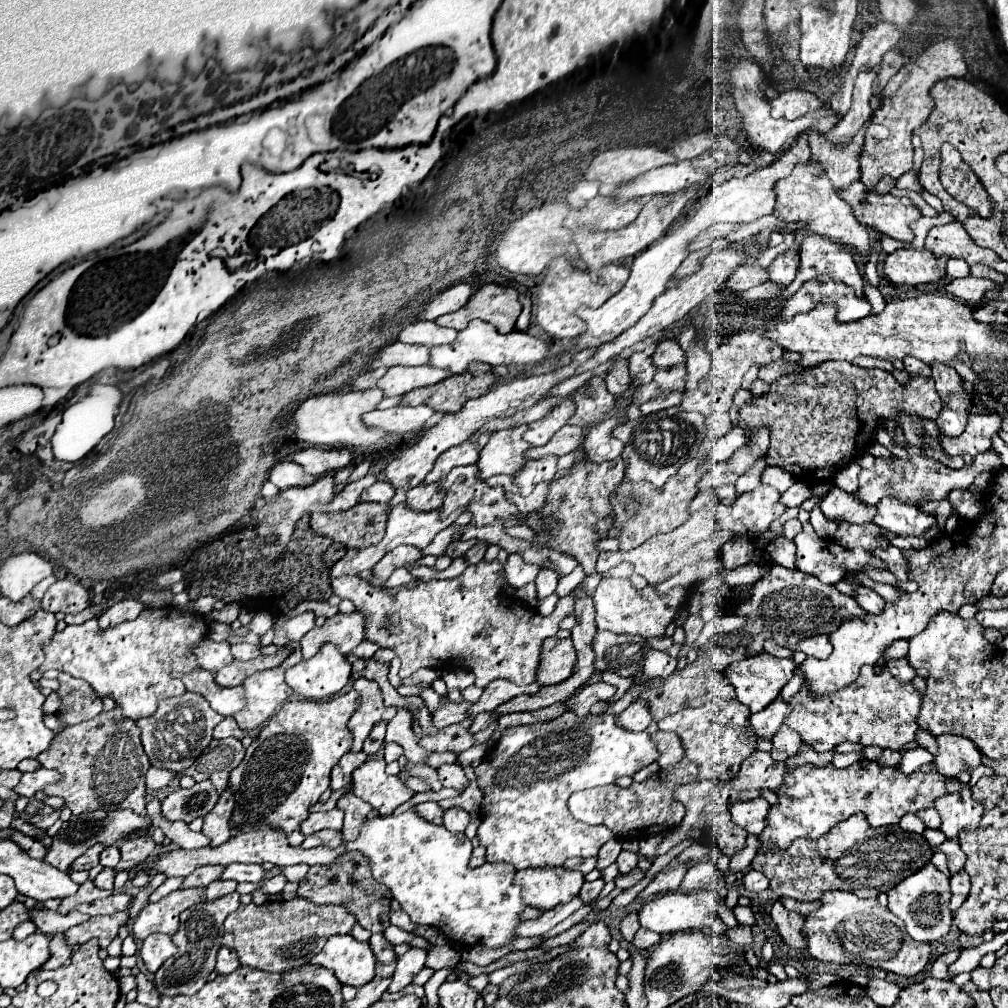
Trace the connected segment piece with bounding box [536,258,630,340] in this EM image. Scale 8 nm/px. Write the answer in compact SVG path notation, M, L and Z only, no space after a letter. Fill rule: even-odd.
M556 258L554 262L550 262L548 272L540 284L540 292L538 292L538 310L536 310L536 322L540 324L540 328L544 332L548 332L554 338L560 340L574 340L578 338L578 334L584 332L586 324L576 316L576 310L580 306L592 306L598 308L602 306L608 298L612 298L616 292L622 290L622 286L626 284L630 276L630 270L626 266L620 264L610 264L602 268L602 274L598 276L598 282L590 280L588 272L578 270L576 266L572 266L570 260L566 258Z

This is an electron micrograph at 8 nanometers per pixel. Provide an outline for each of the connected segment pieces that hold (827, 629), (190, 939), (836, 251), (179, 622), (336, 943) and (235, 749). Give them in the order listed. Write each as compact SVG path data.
M776 564L764 578L760 578L754 584L752 594L746 602L732 600L726 604L726 610L730 614L740 614L740 616L744 616L746 612L748 622L742 630L754 636L754 640L746 644L750 656L764 652L762 650L764 640L774 640L780 646L788 648L816 634L832 634L840 626L840 622L848 618L866 616L866 612L848 594L842 594L834 586L818 582L818 578L810 578L810 574L802 574L800 570L788 570Z
M232 892L212 902L194 904L180 916L180 930L172 936L172 942L178 946L178 952L164 962L164 966L154 974L156 990L160 994L196 994L204 982L208 980L210 972L216 964L216 954L222 948L222 922L230 912L240 906L240 894Z
M808 234L804 236L800 246L798 276L778 298L792 296L796 290L800 290L804 282L814 280L818 276L828 276L836 282L844 282L850 288L854 288L858 296L864 296L864 278L852 254L844 246L838 246L828 238L822 238L818 234Z
M146 608L136 620L122 622L116 628L110 628L106 632L98 632L96 618L86 620L80 626L66 626L62 632L56 632L50 640L50 644L44 646L46 662L40 666L40 672L46 672L50 668L56 668L60 672L68 672L74 678L82 678L98 690L100 696L106 696L108 692L114 696L116 702L120 702L124 714L132 720L144 718L148 714L154 714L156 704L164 698L182 694L186 688L178 678L174 678L174 672L190 672L198 666L196 658L190 652L190 646L198 644L208 634L206 622L200 614L184 614L178 608Z
M350 934L330 936L320 954L312 960L322 968L334 970L334 976L348 986L360 988L374 978L376 958L368 942L358 942Z
M236 738L212 740L210 746L194 760L194 764L180 776L192 776L196 782L212 780L216 790L224 792L228 788L230 772L242 762L244 752L242 742Z

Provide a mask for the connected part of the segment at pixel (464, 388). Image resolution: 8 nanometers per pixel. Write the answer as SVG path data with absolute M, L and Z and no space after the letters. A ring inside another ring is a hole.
M470 364L470 370L444 378L442 382L418 390L410 390L410 394L402 396L404 406L430 406L436 412L458 412L466 400L478 398L490 390L490 386L496 382L496 376L492 374L490 366L486 364Z

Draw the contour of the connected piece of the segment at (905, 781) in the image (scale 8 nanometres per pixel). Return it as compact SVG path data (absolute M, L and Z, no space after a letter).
M870 760L856 762L844 770L838 770L832 764L824 768L812 764L790 766L784 784L776 790L778 804L768 810L768 826L760 836L760 842L762 846L776 842L784 850L796 838L824 836L832 826L856 812L862 812L874 828L898 824L904 814L934 806L934 800L944 794L944 778L934 770L934 766L920 766L910 776L906 776L898 766L882 768Z

